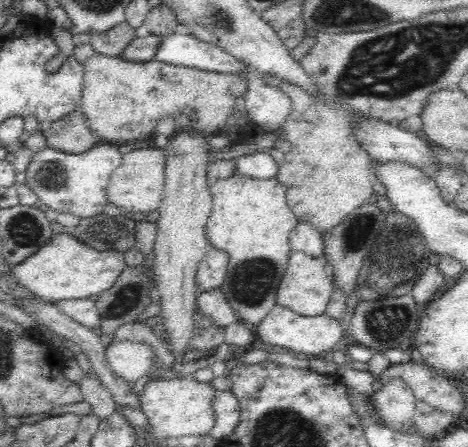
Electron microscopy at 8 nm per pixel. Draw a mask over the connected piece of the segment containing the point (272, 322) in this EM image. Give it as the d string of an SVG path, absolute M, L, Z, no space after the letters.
M280 304L273 306L257 327L254 333L258 335L260 341L290 349L292 354L307 358L316 357L318 354L323 355L327 351L342 347L348 340L346 325L340 320L326 313L314 316L301 315Z

